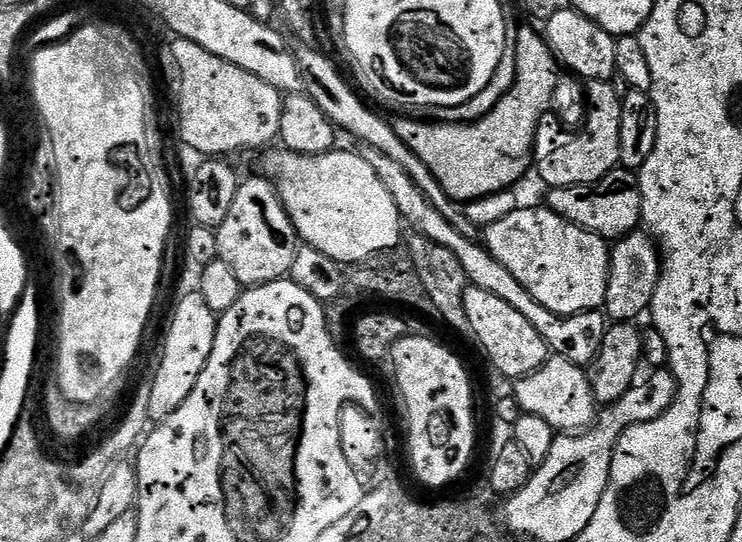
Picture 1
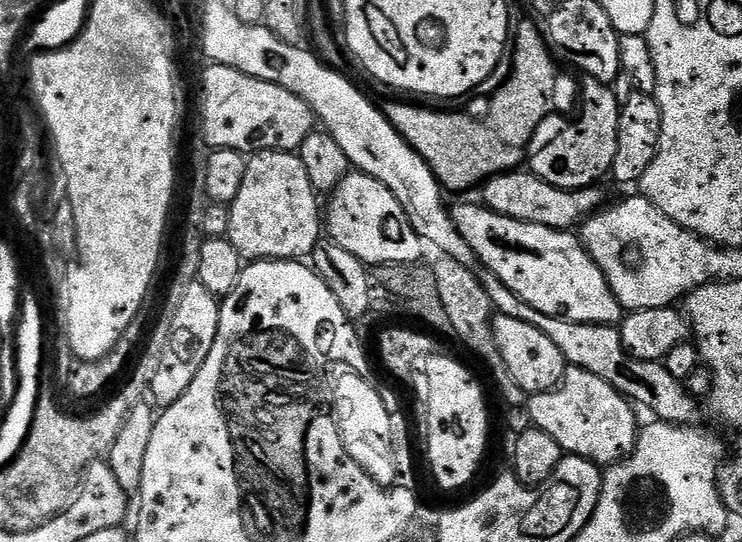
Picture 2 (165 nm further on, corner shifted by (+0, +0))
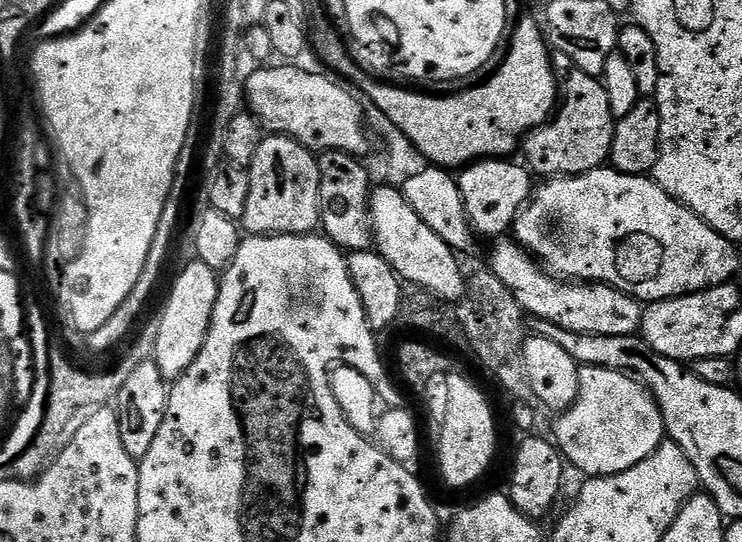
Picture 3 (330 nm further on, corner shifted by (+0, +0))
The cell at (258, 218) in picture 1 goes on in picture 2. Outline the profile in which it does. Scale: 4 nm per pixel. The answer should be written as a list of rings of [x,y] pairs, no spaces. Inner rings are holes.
[[[257,151],[248,160],[248,169],[246,178],[242,182],[242,190],[238,190],[235,200],[230,204],[231,216],[227,237],[248,262],[300,260],[311,257],[316,245],[322,240],[322,204],[316,201],[316,195],[318,195],[318,189],[296,152]]]

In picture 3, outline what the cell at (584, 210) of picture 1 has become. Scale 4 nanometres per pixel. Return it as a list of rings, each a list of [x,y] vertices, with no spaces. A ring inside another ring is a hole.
[[[508,158],[477,160],[459,173],[462,202],[468,220],[472,223],[473,233],[480,235],[481,232],[484,236],[492,236],[491,238],[503,237],[507,233],[504,231],[507,228],[509,231],[515,225],[517,212],[527,205],[534,191],[533,177],[523,163],[511,164],[510,161]]]

